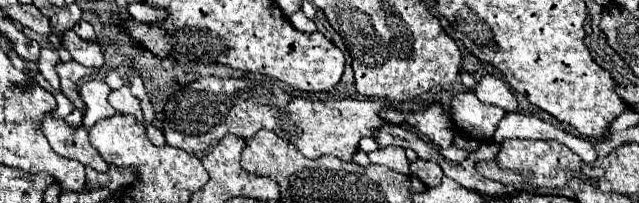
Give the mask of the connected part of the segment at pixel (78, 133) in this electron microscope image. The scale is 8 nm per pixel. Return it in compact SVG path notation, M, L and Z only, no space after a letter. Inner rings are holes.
M46 115L42 119L42 133L46 135L50 147L58 155L62 155L66 159L74 159L82 165L88 165L88 167L96 169L96 171L106 171L108 169L108 163L90 145L88 131L84 127L70 129L64 123L64 119L54 119L54 117Z

